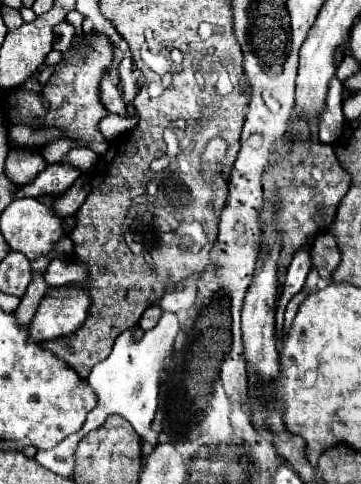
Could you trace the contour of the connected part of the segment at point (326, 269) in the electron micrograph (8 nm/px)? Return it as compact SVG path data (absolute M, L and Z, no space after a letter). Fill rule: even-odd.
M318 234L312 244L312 266L316 264L322 278L330 278L338 262L340 262L340 252L338 252L334 236Z

